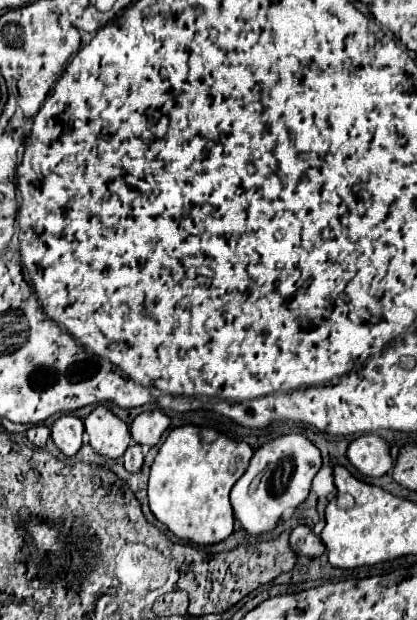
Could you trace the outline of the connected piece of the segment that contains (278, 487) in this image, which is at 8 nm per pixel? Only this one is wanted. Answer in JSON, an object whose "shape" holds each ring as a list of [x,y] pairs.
{"shape":[[[302,433],[280,435],[254,451],[244,475],[230,493],[236,521],[250,535],[260,535],[276,527],[286,509],[296,509],[310,493],[314,475],[322,465],[318,447]]]}

